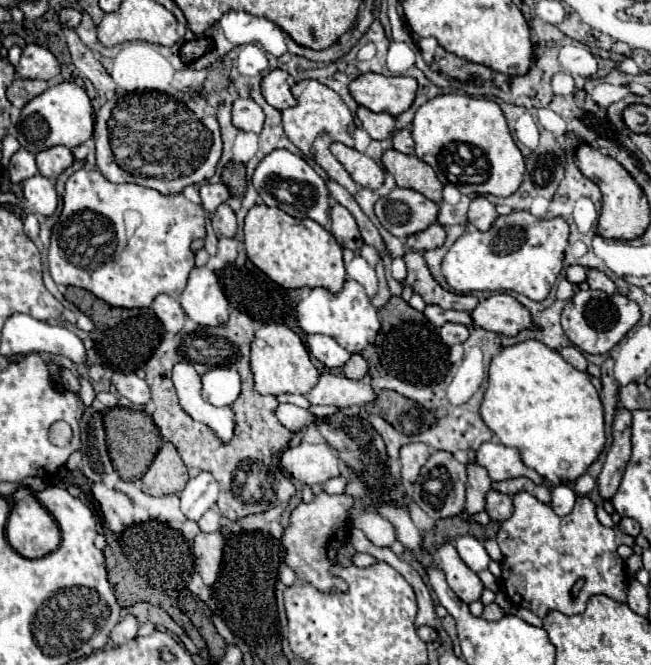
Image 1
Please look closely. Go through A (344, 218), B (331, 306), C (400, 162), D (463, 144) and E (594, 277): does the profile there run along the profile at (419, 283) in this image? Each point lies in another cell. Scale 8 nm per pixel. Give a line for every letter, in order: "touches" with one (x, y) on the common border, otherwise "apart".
A: apart
B: apart
C: apart
D: apart
E: apart

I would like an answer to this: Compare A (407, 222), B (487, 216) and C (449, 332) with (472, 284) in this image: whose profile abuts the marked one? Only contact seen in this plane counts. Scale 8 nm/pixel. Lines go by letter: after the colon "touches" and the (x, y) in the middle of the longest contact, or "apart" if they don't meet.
A: apart
B: touches (491, 225)
C: apart

